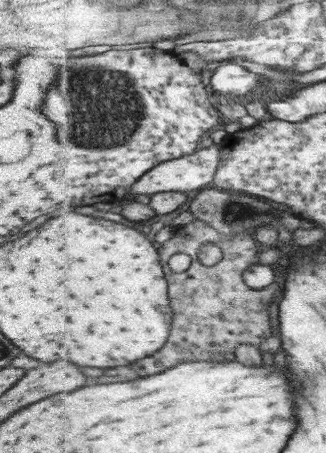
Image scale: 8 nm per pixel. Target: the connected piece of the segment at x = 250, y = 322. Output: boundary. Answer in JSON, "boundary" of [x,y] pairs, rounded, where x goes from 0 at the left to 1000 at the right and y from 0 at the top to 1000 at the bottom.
{"boundary":[[[613,483],[540,503],[528,525],[515,528],[491,552],[503,592],[546,556],[589,565],[595,578],[583,596],[558,605],[528,600],[521,592],[509,600],[534,675],[528,742],[515,759],[491,777],[479,777],[479,786],[454,786],[448,795],[399,804],[399,812],[448,834],[509,821],[558,799],[656,799],[656,781],[718,779],[739,759],[776,759],[801,768],[801,759],[834,742],[837,728],[828,724],[828,698],[816,689],[816,675],[798,667],[828,667],[840,640],[822,636],[828,649],[804,649],[804,658],[785,662],[785,638],[755,627],[748,600],[773,585],[794,583],[798,556],[807,550],[813,547],[782,528],[776,514],[748,510],[690,519]]]}

